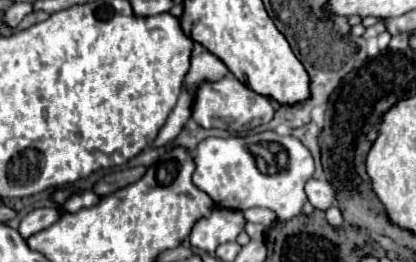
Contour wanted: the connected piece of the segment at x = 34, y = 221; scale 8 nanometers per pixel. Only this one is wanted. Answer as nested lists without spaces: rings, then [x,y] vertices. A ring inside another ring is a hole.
[[[58,207],[34,209],[34,211],[30,211],[30,213],[22,219],[18,231],[20,231],[20,235],[22,235],[24,239],[28,239],[30,235],[34,235],[34,233],[50,227],[50,225],[52,225],[56,219],[60,219],[60,215],[64,215],[64,213],[66,213],[66,211],[60,211]]]

